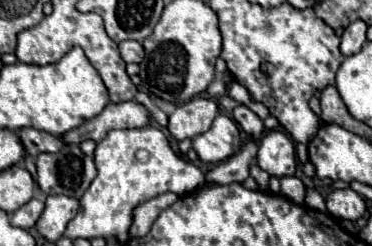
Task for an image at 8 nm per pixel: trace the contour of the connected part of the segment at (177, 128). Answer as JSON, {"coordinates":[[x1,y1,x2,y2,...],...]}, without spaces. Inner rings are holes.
{"coordinates":[[193,97,189,103,179,105,169,115,169,133,181,141,181,139,193,139,199,133,205,133,213,119,217,117,217,101,209,97]]}

